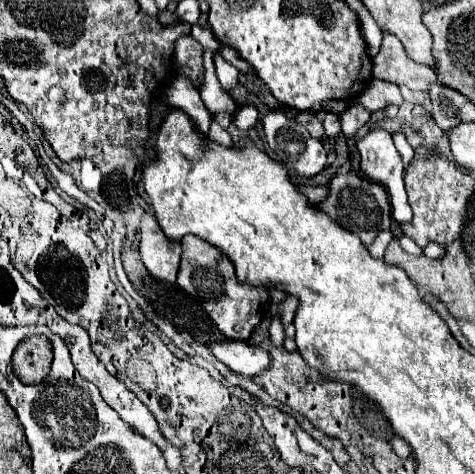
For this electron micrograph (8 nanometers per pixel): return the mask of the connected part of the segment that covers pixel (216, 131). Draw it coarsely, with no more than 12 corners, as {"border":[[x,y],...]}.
{"border":[[211,114],[208,136],[211,140],[232,146],[233,141],[226,129],[222,128]]}

